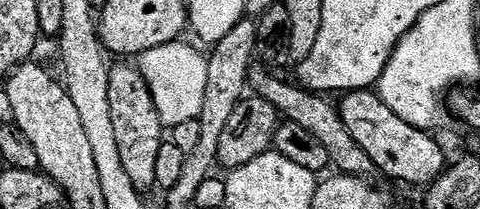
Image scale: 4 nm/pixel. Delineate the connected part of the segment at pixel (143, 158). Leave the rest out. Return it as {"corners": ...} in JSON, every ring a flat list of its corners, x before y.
{"corners":[[112,65,110,72,109,116,113,116,113,133,121,152,121,164,136,188,140,192,147,192,147,189,155,186,157,152,161,152,161,144,165,140,165,127,157,112,157,104,153,104,149,84,138,65]]}

